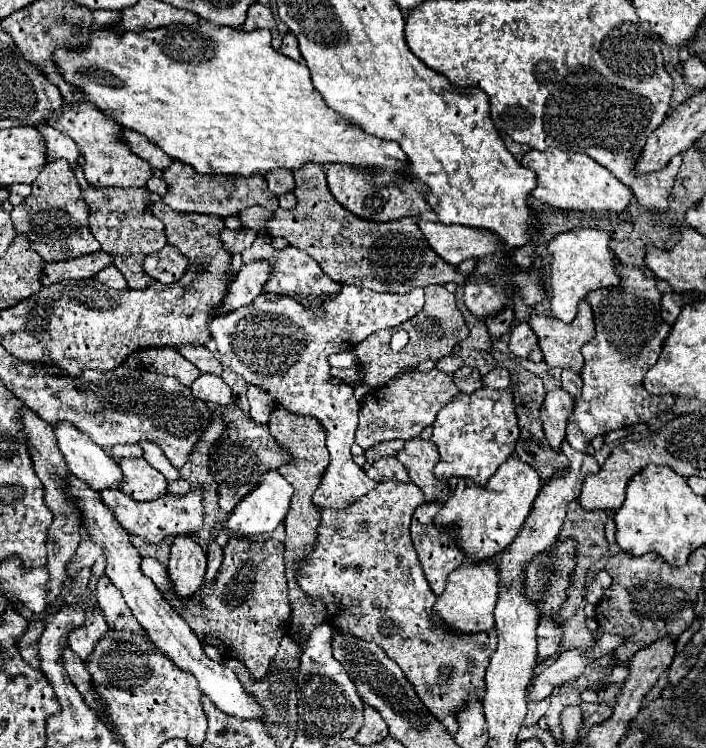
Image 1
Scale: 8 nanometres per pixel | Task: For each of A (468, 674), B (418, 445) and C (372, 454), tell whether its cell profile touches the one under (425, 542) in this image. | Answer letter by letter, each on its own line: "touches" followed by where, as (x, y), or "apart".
A: touches (416, 552)
B: touches (434, 501)
C: apart

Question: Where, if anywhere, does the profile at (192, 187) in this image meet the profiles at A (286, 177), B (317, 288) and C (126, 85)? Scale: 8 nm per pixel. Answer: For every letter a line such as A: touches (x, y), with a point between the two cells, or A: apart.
A: touches (269, 188)
B: apart
C: touches (217, 173)

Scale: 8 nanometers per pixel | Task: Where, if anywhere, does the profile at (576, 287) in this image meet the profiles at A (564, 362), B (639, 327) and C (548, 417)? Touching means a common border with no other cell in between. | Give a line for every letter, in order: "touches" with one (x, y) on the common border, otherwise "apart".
A: touches (575, 315)
B: touches (608, 286)
C: apart

